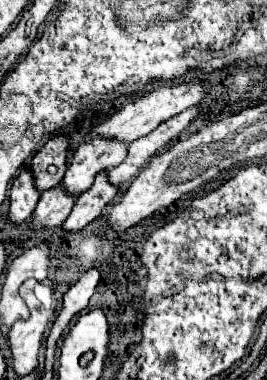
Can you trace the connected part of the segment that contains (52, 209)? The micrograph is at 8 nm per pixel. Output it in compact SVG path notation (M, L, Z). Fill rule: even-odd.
M62 184L42 192L34 210L34 218L32 218L34 228L60 226L68 218L74 202L76 202L76 196L72 196L68 190L64 192Z

